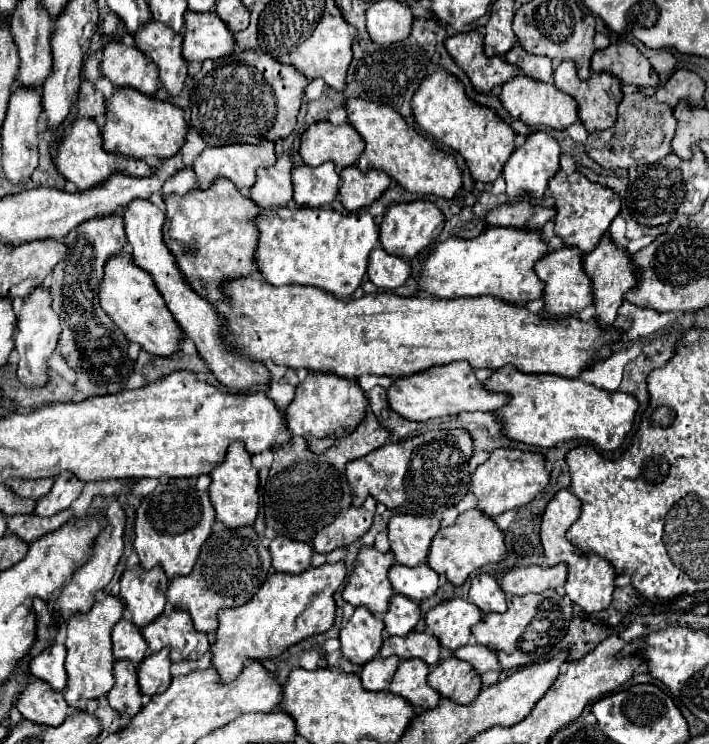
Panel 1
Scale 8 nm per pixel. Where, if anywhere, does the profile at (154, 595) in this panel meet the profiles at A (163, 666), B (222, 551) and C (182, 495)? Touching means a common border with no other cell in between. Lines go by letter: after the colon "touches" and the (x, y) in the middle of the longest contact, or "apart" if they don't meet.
A: apart
B: touches (166, 590)
C: touches (154, 566)

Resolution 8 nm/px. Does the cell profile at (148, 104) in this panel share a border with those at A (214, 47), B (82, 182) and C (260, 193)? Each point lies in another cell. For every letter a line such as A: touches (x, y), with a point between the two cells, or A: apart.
A: apart
B: touches (102, 145)
C: apart

